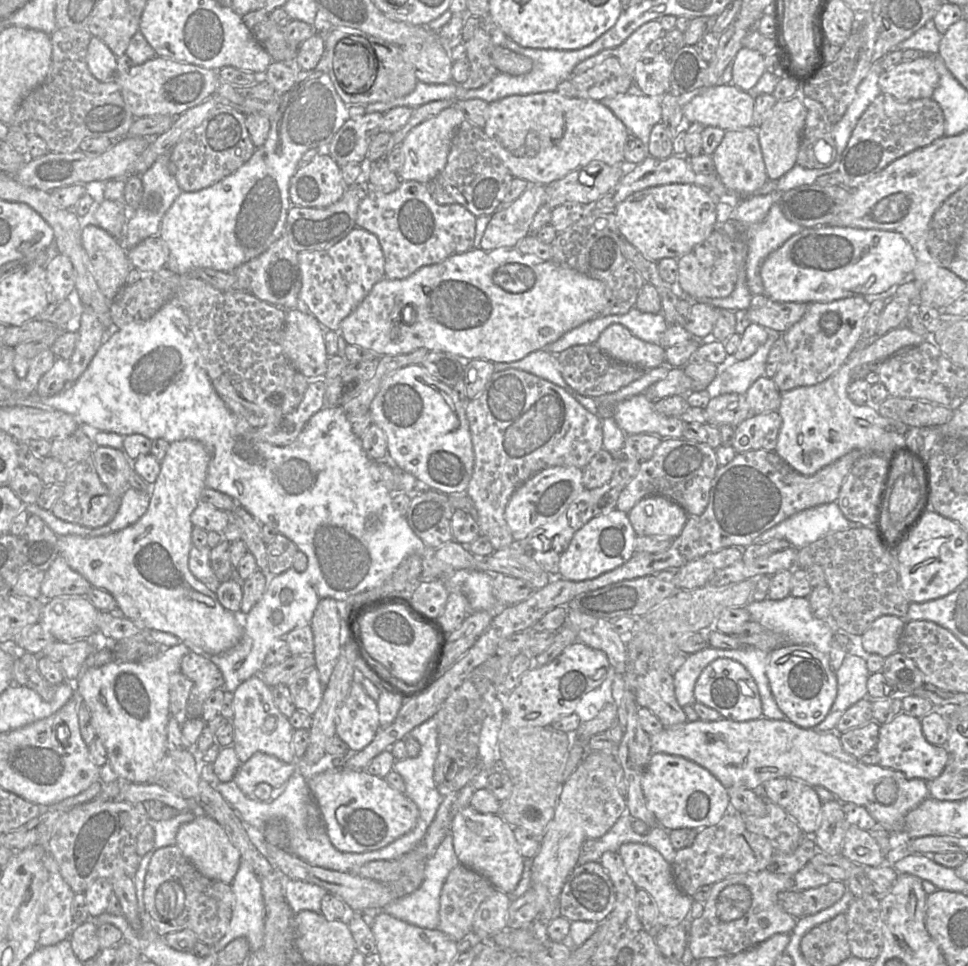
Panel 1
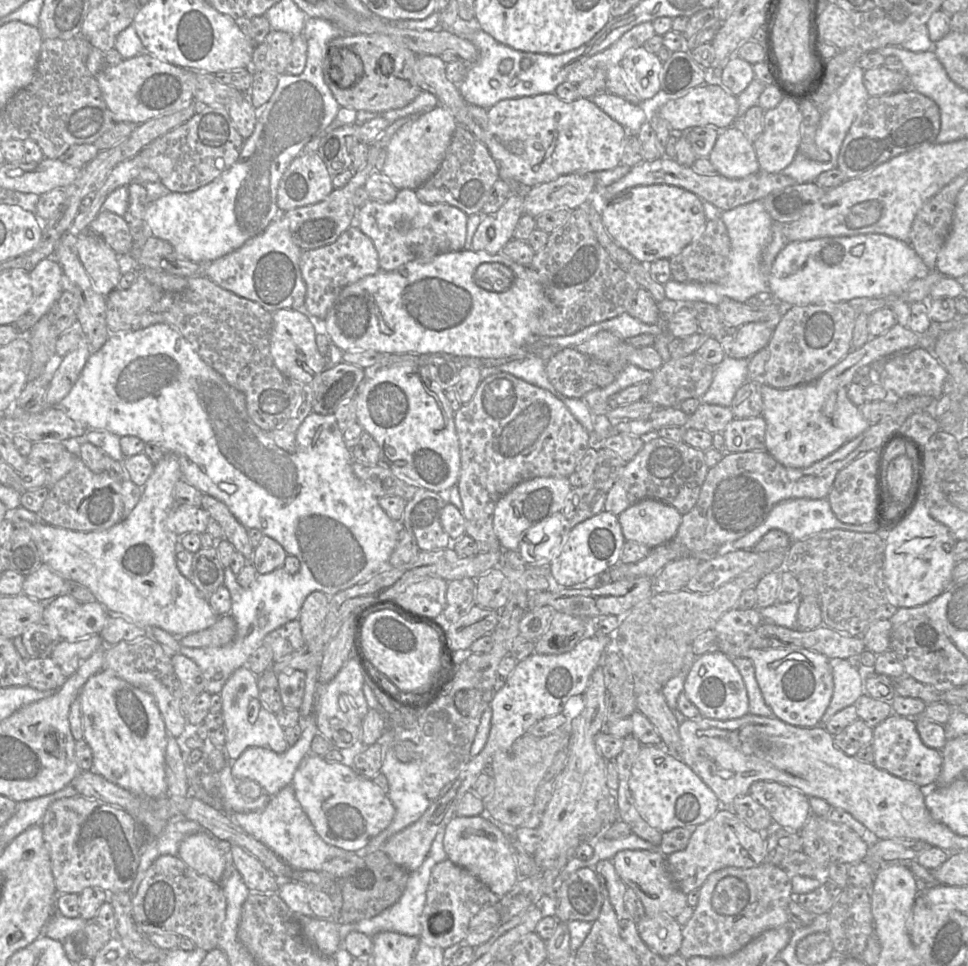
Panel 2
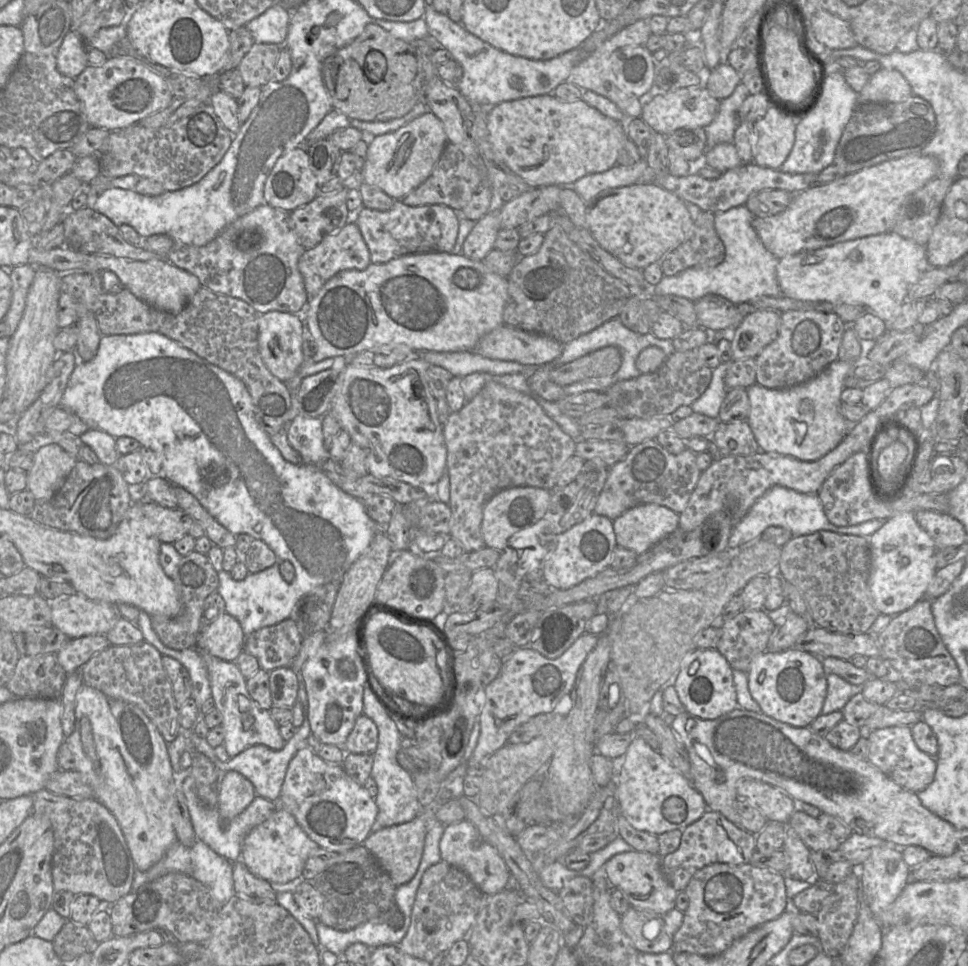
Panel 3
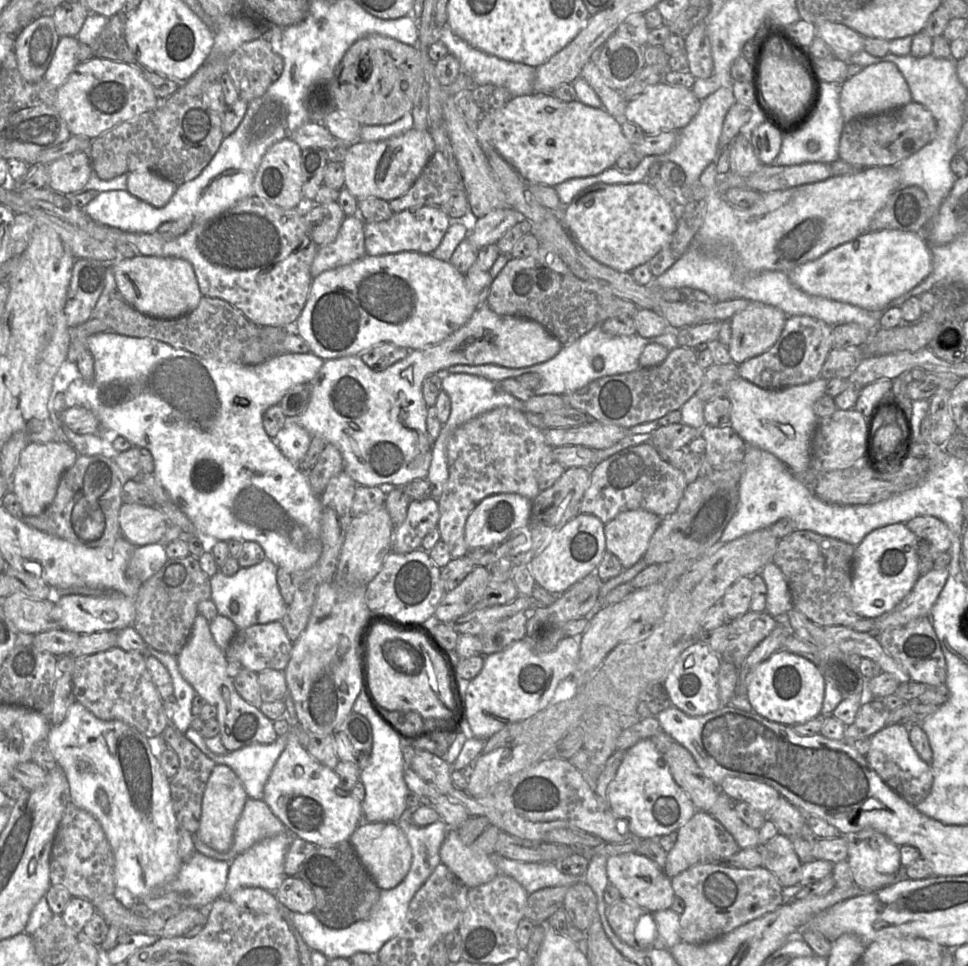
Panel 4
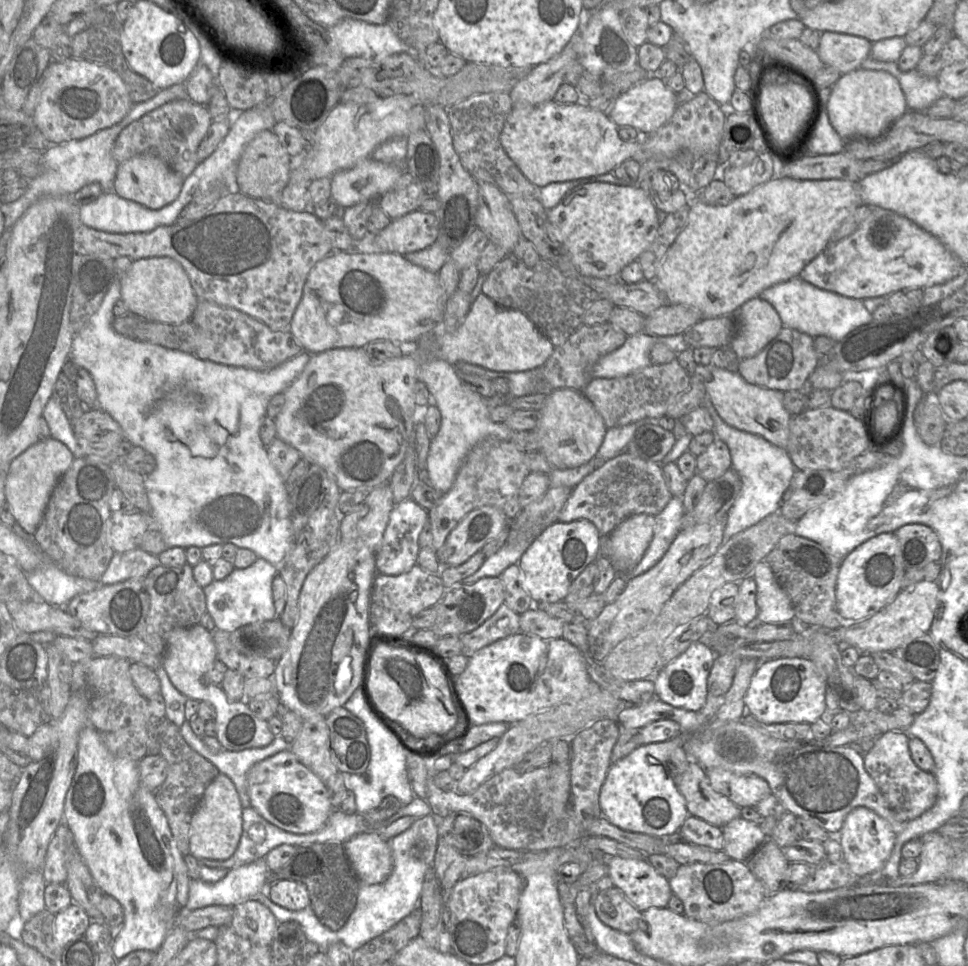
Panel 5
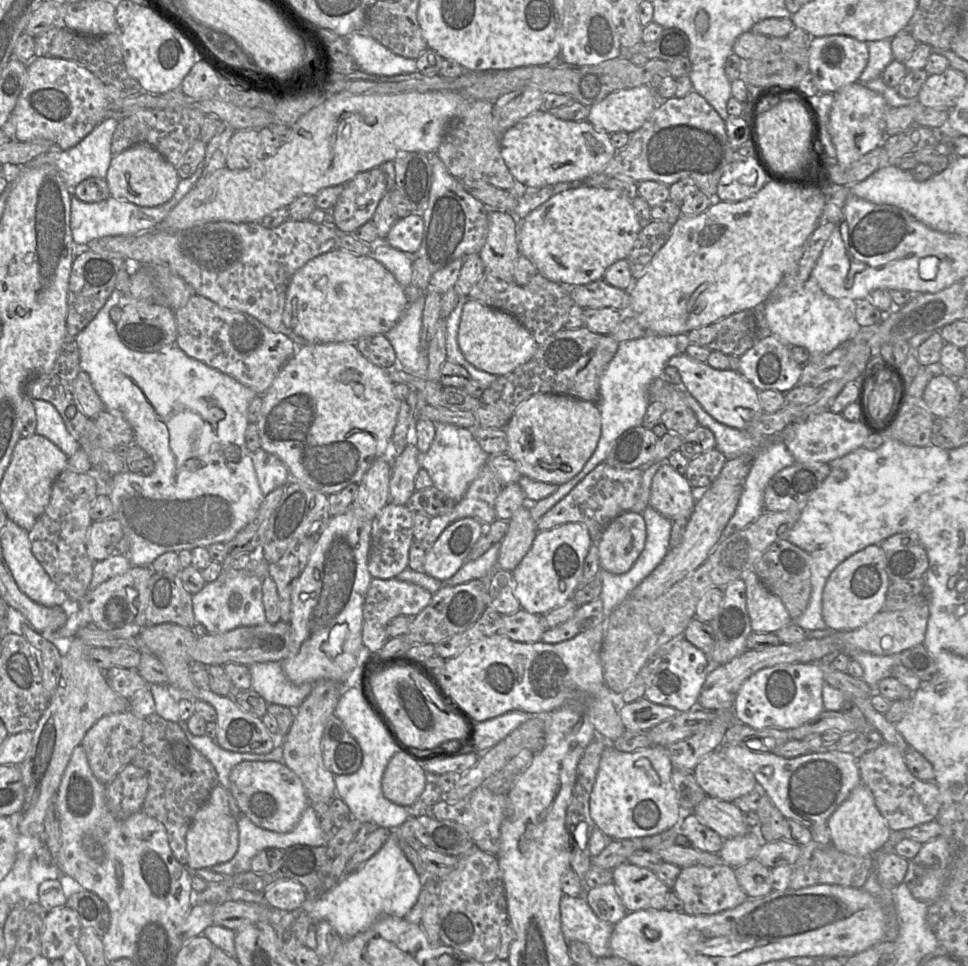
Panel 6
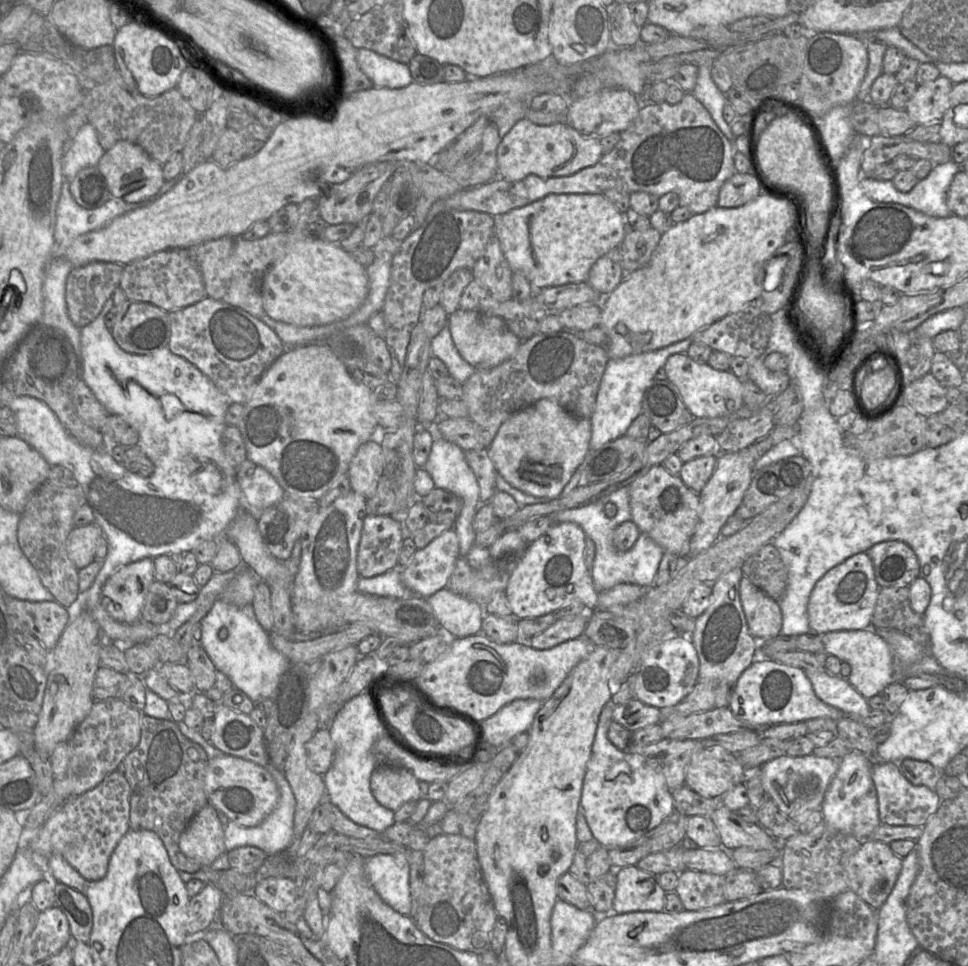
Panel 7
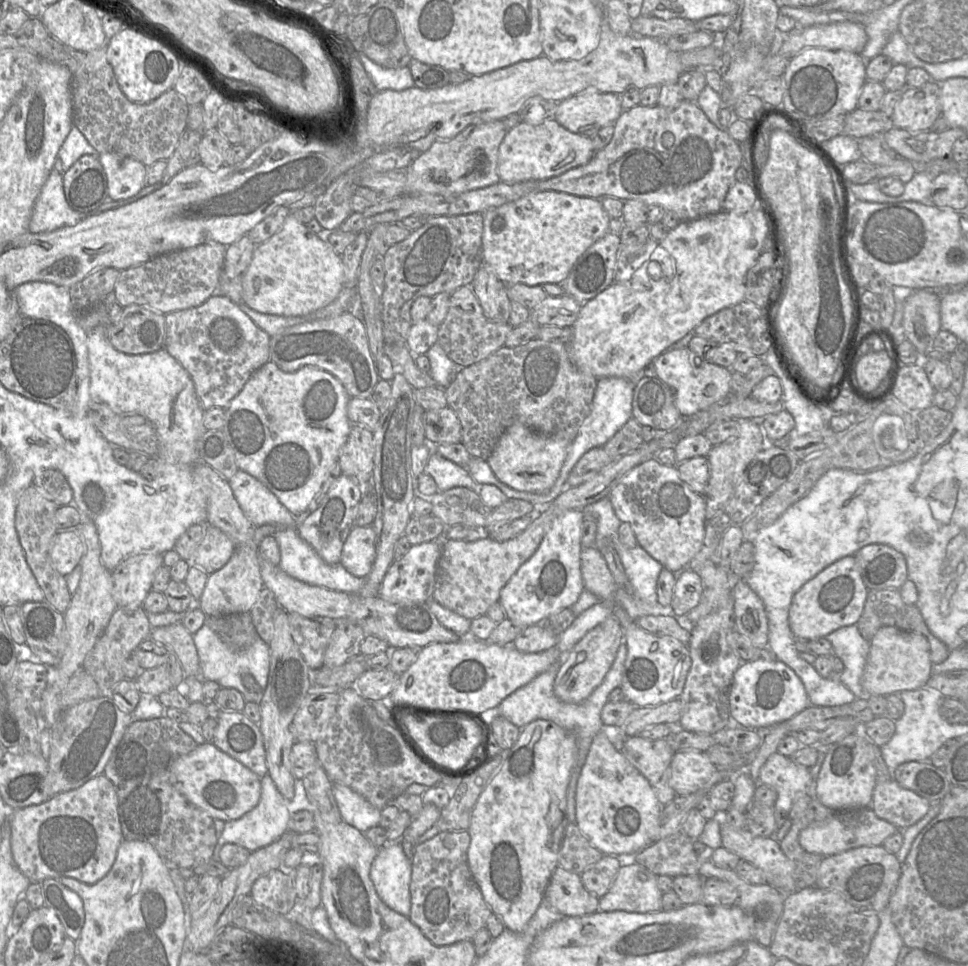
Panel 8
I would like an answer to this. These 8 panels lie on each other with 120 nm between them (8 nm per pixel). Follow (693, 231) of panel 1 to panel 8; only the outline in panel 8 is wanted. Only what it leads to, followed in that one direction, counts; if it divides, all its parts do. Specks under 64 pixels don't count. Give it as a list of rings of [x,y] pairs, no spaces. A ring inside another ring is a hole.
[[[557,191],[529,194],[514,202],[486,210],[483,215],[483,264],[490,266],[506,285],[538,286],[559,284],[569,275],[578,258],[609,231],[610,216],[600,199],[579,197]]]

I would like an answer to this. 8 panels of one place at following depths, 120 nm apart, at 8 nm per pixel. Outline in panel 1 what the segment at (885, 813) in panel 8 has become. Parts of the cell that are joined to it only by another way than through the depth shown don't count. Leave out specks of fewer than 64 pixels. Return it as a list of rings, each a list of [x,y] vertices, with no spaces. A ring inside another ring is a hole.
[[[900,713],[889,723],[880,725],[875,749],[879,754],[879,765],[902,772],[907,778],[918,778],[926,782],[936,779],[944,770],[948,753],[945,746],[929,743],[923,733],[920,718]]]

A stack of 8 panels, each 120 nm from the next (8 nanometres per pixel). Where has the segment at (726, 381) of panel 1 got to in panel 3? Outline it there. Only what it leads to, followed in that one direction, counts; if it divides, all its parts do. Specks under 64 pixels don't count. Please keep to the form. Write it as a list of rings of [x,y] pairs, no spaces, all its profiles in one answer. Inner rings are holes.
[[[721,362],[713,369],[712,378],[705,392],[690,406],[694,413],[700,413],[711,418],[718,418],[720,406],[728,392],[725,376],[730,362]]]

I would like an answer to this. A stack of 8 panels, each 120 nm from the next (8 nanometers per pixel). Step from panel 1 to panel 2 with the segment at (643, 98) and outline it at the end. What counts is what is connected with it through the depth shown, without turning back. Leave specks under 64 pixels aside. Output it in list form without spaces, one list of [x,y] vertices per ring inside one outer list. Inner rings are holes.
[[[608,91],[598,93],[589,99],[612,119],[620,123],[628,133],[636,136],[641,126],[648,121],[648,113],[641,105],[632,104]]]

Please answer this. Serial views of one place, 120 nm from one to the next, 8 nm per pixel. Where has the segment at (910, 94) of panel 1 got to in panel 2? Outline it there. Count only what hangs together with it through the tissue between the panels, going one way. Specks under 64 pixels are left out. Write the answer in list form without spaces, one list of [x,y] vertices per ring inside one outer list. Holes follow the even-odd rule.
[[[884,66],[865,70],[863,84],[871,97],[896,93],[910,88],[906,72],[891,70]]]

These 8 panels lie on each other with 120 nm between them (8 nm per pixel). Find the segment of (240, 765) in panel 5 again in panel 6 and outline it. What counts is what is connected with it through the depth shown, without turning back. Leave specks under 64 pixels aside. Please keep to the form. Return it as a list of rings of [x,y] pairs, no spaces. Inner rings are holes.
[[[179,721],[178,725],[184,732],[190,744],[201,752],[213,765],[219,778],[219,784],[230,790],[230,774],[232,769],[242,761],[281,761],[283,762],[282,744],[278,744],[274,749],[266,754],[240,753],[223,749],[215,740],[207,736],[196,736],[192,734],[186,721]]]

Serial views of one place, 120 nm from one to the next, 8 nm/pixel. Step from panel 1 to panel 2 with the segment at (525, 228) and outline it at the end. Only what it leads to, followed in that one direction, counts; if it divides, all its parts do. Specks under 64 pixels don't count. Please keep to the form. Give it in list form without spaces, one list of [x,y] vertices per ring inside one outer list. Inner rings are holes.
[[[524,190],[513,192],[497,212],[482,216],[472,238],[472,250],[496,254],[513,239],[517,223],[524,215]]]

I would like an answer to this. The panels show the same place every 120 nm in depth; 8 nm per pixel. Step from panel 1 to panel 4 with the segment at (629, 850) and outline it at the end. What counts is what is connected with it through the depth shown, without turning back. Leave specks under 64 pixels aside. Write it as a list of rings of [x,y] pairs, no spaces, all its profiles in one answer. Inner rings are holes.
[[[637,852],[610,856],[606,861],[606,873],[609,882],[618,888],[623,899],[651,913],[670,908],[675,895],[671,880],[648,857]]]

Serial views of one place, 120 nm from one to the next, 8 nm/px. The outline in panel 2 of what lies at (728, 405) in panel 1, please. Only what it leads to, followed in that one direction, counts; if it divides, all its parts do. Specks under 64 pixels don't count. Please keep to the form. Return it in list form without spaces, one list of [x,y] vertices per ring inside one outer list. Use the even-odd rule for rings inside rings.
[[[701,403],[689,416],[684,428],[704,430],[714,434],[722,432],[734,418],[730,407]]]

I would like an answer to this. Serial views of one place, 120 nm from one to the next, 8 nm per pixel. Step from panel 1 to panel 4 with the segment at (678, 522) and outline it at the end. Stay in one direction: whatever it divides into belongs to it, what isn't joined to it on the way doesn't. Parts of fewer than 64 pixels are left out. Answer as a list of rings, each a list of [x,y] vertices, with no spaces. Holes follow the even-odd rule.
[[[638,509],[619,513],[604,526],[606,550],[614,554],[623,569],[640,561],[662,518]]]

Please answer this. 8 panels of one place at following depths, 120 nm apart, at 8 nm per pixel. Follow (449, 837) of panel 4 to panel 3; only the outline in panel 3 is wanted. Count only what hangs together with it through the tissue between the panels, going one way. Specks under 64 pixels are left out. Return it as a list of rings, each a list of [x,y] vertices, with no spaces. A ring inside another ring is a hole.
[[[466,819],[444,827],[439,848],[441,859],[463,870],[485,895],[499,893],[512,883],[512,876],[503,858],[492,845],[482,838],[477,828]]]

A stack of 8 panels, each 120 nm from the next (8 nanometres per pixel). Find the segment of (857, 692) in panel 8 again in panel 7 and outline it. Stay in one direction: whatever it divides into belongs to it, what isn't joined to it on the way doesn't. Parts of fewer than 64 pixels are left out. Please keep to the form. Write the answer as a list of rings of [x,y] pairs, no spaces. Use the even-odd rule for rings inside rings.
[[[874,629],[833,631],[820,635],[824,652],[847,662],[851,673],[847,681],[863,697],[869,699],[879,693],[889,684],[906,678],[908,668],[899,667],[895,662],[889,645],[875,632]]]

